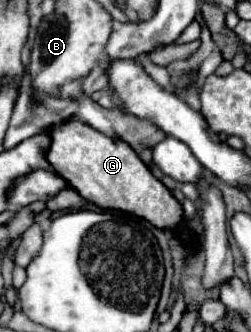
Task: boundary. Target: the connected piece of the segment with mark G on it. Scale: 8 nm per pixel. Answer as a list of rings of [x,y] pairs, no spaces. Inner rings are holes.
[[[67,120],[59,126],[49,128],[51,148],[47,160],[57,174],[61,174],[71,188],[75,188],[85,200],[97,204],[103,210],[121,210],[137,218],[151,222],[155,228],[175,230],[185,222],[183,208],[159,182],[151,170],[143,164],[135,150],[123,140],[113,140],[103,132],[75,120]]]

